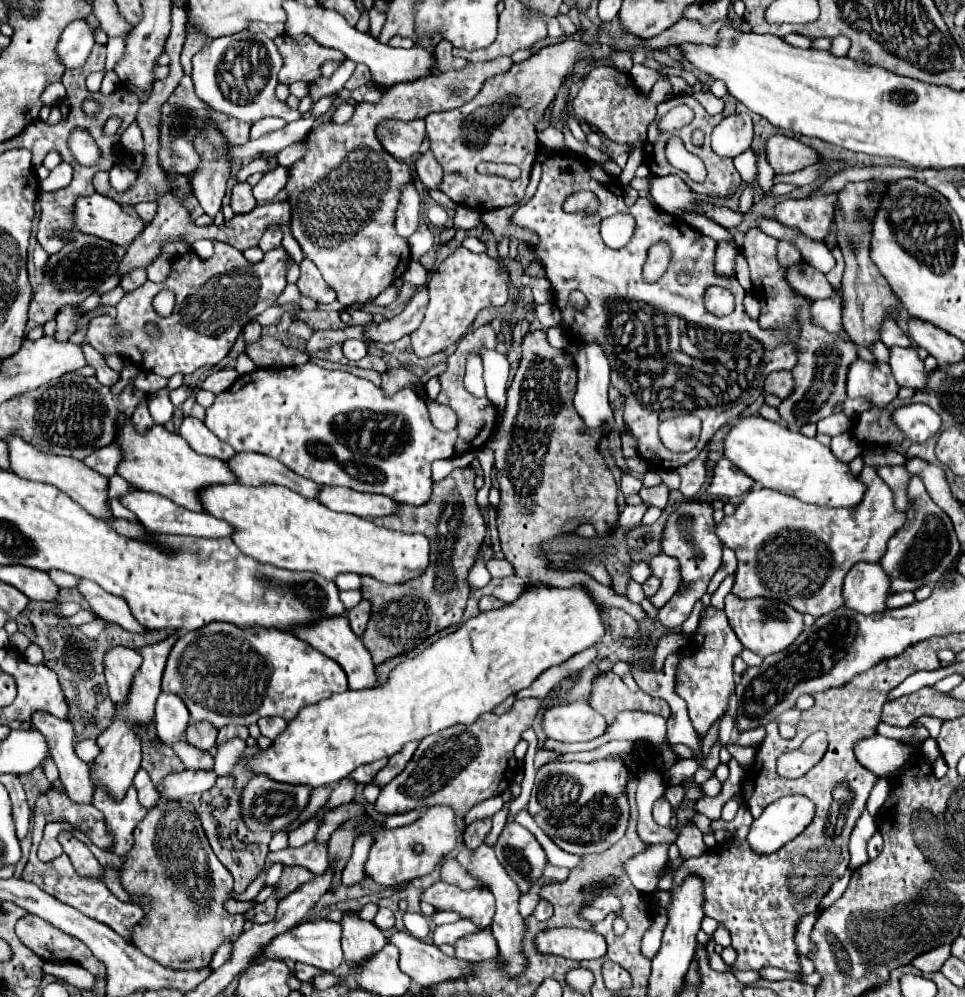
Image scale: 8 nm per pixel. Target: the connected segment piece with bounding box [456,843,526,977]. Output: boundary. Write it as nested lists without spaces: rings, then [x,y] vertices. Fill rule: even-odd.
[[[482,843],[478,849],[468,849],[468,847],[462,847],[460,853],[458,853],[458,863],[470,871],[470,875],[474,875],[476,879],[482,879],[484,885],[488,885],[488,889],[494,893],[496,897],[496,915],[494,915],[494,921],[490,925],[496,941],[498,941],[498,949],[500,949],[500,957],[506,961],[506,971],[514,977],[518,973],[522,973],[524,965],[526,965],[526,959],[522,957],[520,953],[520,939],[522,939],[522,933],[524,933],[524,919],[522,915],[518,913],[518,897],[520,897],[520,891],[518,887],[514,885],[514,881],[508,877],[506,869],[498,863],[496,855],[494,855],[494,849],[486,843]]]

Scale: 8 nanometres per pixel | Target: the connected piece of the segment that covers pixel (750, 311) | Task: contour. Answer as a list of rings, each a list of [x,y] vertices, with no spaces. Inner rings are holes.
[[[747,293],[743,304],[747,314],[754,320],[757,320],[760,315],[760,303],[751,293]]]

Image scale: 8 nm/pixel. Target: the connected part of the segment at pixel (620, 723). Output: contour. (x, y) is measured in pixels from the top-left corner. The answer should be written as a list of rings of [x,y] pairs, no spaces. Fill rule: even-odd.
[[[624,711],[608,727],[608,731],[592,741],[562,743],[553,739],[546,739],[544,749],[571,753],[594,750],[612,740],[640,741],[640,739],[650,741],[656,749],[668,747],[668,743],[666,743],[666,719],[656,715],[656,713]]]

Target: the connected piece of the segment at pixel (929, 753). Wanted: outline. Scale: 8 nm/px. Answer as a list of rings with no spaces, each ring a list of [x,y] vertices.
[[[928,737],[928,739],[922,743],[921,750],[929,761],[934,762],[938,757],[940,757],[938,741],[936,741],[934,737]]]

